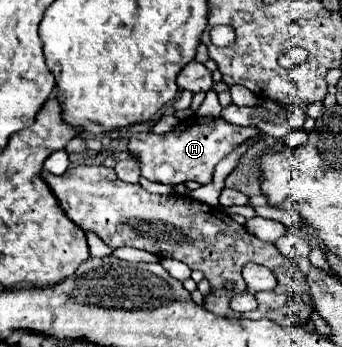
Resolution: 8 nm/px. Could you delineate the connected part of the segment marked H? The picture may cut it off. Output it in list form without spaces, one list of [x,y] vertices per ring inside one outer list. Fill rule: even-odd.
[[[190,118],[182,120],[172,132],[152,134],[138,132],[128,140],[128,150],[134,158],[138,158],[140,172],[146,180],[162,182],[162,184],[182,184],[182,182],[198,182],[210,184],[214,166],[226,158],[232,150],[242,146],[246,140],[258,136],[260,130],[256,126],[234,126],[222,118]]]

